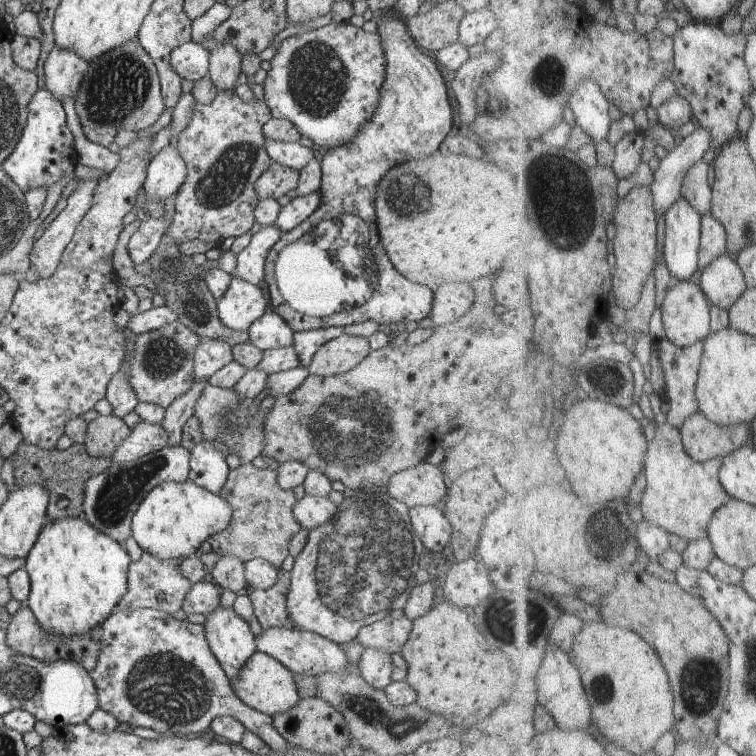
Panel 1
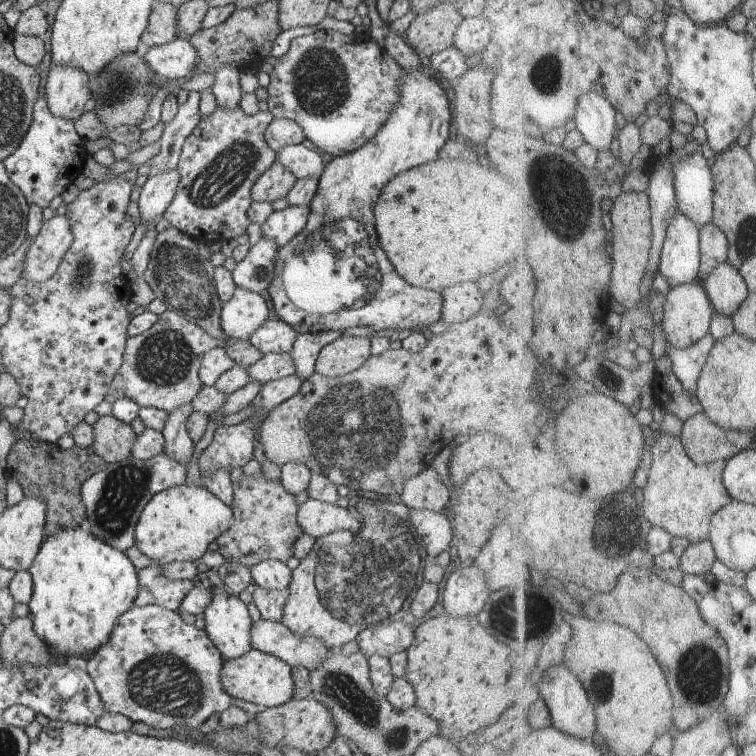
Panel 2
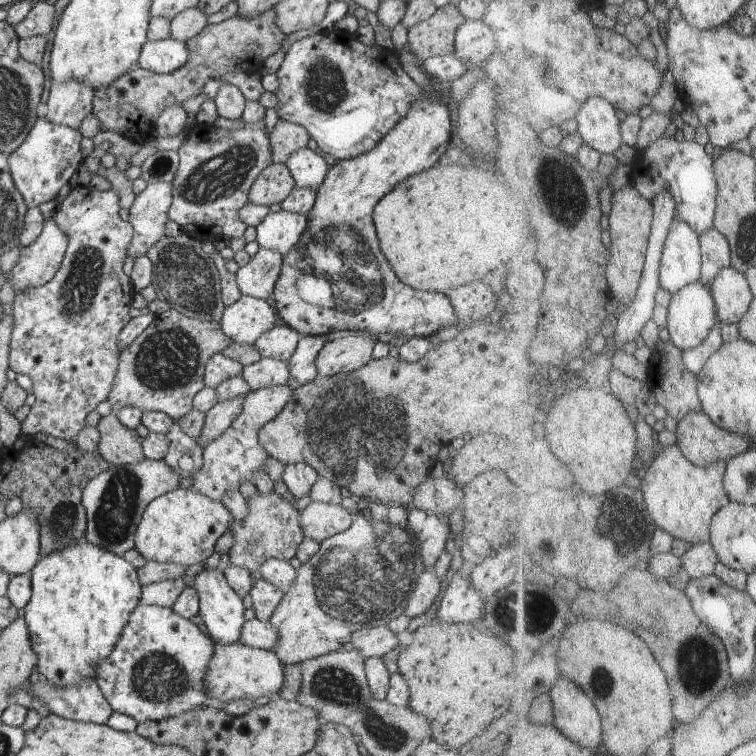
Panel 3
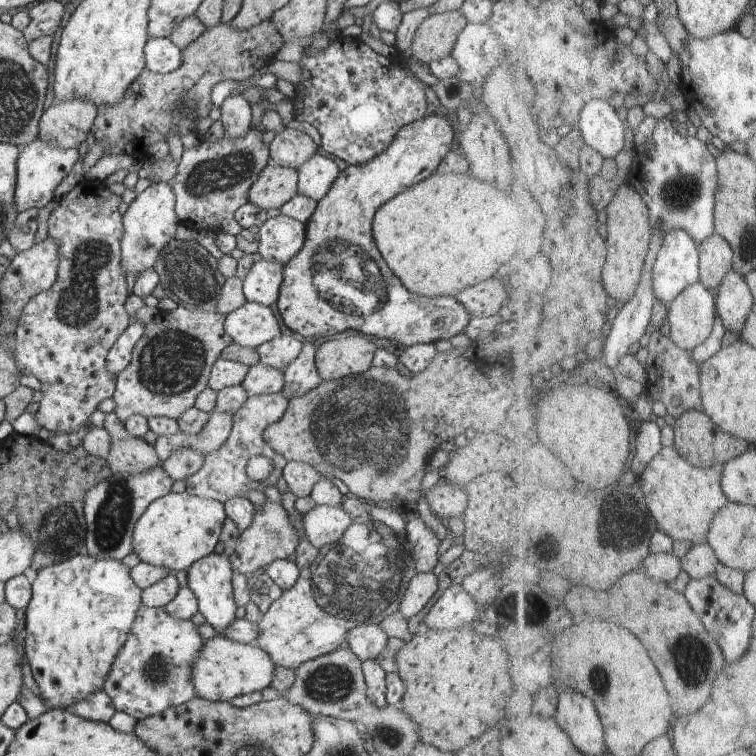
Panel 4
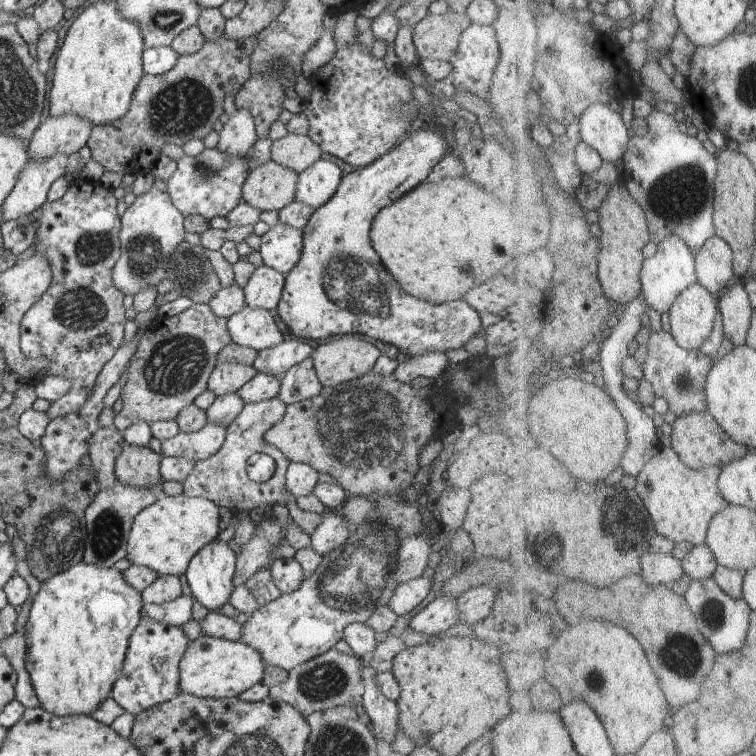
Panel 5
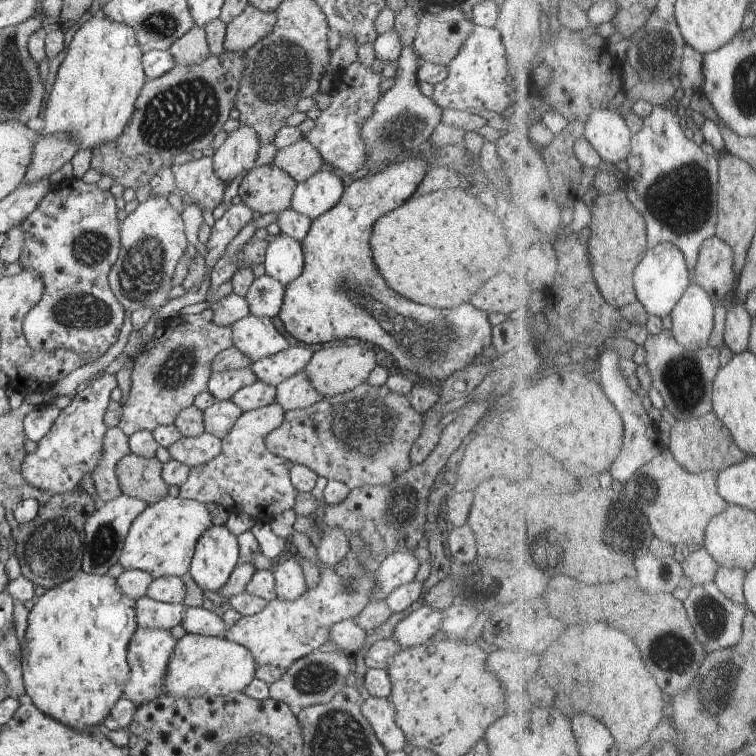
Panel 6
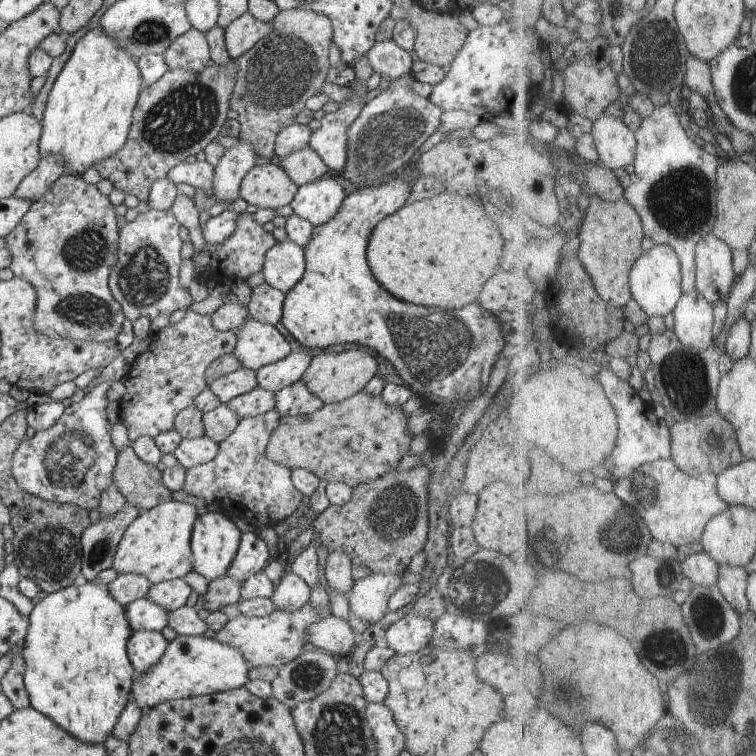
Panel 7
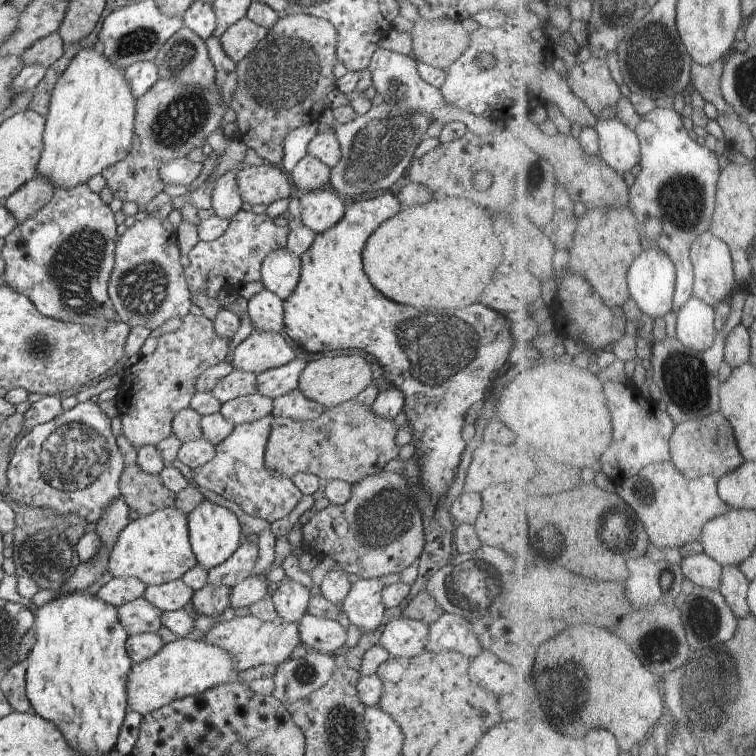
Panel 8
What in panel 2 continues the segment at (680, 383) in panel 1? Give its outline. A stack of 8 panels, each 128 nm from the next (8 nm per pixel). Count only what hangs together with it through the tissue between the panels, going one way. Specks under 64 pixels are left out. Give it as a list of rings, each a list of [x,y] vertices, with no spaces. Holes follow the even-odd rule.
[[[712,333],[698,344],[688,348],[678,348],[669,343],[667,353],[672,356],[676,372],[688,390],[692,390],[692,392],[699,390],[704,369],[717,344],[718,338]]]

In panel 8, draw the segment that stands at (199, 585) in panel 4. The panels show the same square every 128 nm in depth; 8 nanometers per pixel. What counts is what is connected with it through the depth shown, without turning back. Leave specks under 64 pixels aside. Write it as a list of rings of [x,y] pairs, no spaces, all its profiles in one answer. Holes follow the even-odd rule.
[[[206,499],[201,502],[188,514],[189,541],[197,564],[208,571],[210,568],[222,564],[224,560],[228,560],[242,543],[243,533],[240,528],[238,518],[233,512]]]

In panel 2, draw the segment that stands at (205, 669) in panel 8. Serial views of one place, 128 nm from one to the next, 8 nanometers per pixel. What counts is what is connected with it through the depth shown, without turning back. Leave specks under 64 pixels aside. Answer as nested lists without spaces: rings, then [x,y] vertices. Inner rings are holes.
[[[250,648],[246,654],[232,658],[232,660],[223,660],[220,680],[222,680],[224,692],[227,692],[231,697],[254,702],[263,708],[286,704],[294,694],[291,666],[274,654],[254,648]]]

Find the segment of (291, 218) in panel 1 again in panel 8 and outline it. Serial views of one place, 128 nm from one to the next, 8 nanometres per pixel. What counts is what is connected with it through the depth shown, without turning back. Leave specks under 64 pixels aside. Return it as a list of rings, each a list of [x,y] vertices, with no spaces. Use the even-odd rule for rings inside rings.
[[[288,249],[273,250],[263,260],[261,280],[264,288],[286,300],[300,278],[302,268],[301,257],[292,254]]]

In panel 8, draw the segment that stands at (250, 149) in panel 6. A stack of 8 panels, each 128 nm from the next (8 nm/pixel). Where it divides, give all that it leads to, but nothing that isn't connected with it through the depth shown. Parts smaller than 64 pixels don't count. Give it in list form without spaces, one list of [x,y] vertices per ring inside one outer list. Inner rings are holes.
[[[240,165],[228,170],[213,186],[211,207],[214,215],[224,220],[232,220],[242,208],[243,200],[238,194],[238,184],[236,184],[236,172],[239,168]]]

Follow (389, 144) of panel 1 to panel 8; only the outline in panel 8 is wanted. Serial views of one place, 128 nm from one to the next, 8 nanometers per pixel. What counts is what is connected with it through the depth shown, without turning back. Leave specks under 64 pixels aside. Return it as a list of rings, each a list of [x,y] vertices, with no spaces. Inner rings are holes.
[[[382,194],[352,204],[334,228],[326,230],[324,234],[315,234],[312,246],[301,256],[298,284],[292,294],[283,300],[285,330],[307,352],[338,354],[356,348],[364,350],[369,359],[382,368],[384,376],[404,396],[402,412],[406,414],[407,425],[412,427],[411,443],[418,450],[414,457],[417,460],[418,454],[417,464],[422,469],[424,489],[432,496],[440,496],[458,474],[461,456],[466,448],[462,437],[466,412],[474,402],[487,399],[484,396],[486,390],[492,382],[500,379],[500,370],[507,367],[519,345],[511,336],[511,317],[500,314],[482,302],[458,312],[417,309],[392,302],[374,288],[363,269],[362,250],[374,230],[400,211],[400,202],[394,194]]]

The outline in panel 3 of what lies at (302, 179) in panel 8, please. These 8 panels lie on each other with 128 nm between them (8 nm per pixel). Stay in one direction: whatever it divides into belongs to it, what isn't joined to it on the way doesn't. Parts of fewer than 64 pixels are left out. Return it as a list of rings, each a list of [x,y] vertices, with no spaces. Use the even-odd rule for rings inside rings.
[[[280,119],[274,130],[269,133],[271,142],[272,163],[286,164],[286,160],[306,148],[310,136],[308,131],[299,124]]]

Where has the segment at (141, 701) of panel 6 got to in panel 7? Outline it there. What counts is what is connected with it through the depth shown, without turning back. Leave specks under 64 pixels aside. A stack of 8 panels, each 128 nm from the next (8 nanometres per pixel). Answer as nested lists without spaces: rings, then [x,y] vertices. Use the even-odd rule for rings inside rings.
[[[160,631],[133,632],[127,642],[127,653],[135,675],[146,674],[146,670],[150,670],[164,656],[168,644]]]

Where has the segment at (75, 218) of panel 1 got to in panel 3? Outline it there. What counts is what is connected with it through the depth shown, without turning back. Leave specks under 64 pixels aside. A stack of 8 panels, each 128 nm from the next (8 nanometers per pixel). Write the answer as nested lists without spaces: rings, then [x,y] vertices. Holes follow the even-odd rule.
[[[54,219],[45,220],[44,230],[38,238],[21,248],[20,258],[7,277],[16,293],[44,286],[58,272],[68,247],[68,237]]]

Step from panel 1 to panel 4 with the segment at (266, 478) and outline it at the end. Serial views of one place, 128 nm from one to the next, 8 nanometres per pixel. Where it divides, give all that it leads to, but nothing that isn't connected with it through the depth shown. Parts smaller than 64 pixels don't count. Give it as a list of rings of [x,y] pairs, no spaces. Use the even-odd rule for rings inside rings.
[[[268,499],[263,506],[260,504],[256,507],[251,526],[236,539],[234,552],[229,560],[234,572],[249,577],[265,570],[269,564],[274,563],[274,560],[288,558],[290,554],[294,554],[299,542],[298,530],[294,527],[288,512],[282,505],[275,504]]]

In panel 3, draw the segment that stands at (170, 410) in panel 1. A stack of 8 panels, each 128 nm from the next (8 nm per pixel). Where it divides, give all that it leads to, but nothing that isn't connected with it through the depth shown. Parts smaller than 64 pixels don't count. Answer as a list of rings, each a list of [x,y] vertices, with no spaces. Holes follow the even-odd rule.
[[[177,422],[167,437],[171,445],[163,461],[181,478],[193,477],[203,463],[203,446],[184,434]]]

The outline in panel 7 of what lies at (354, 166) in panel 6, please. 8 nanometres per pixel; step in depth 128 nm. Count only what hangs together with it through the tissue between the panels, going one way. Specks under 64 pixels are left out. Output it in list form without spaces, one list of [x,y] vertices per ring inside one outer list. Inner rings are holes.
[[[364,83],[354,84],[355,92],[340,108],[321,119],[321,126],[312,133],[309,147],[320,156],[330,173],[340,174],[348,160],[348,128],[367,103]]]

